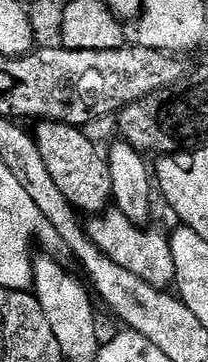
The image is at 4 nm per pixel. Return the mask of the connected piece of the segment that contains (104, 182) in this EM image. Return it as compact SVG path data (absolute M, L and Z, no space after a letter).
M39 120L36 125L36 128L33 128L35 141L57 186L61 186L71 204L84 213L102 213L113 200L110 159L104 153L102 156L98 152L100 149L97 144L86 137L82 127L60 120Z

